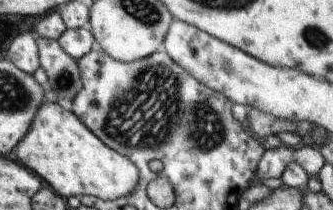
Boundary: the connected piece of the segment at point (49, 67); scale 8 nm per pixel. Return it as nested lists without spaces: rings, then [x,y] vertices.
[[[36,37],[40,66],[47,73],[52,90],[57,99],[73,99],[81,89],[81,72],[77,60],[73,59],[59,45],[58,40],[49,37]]]

